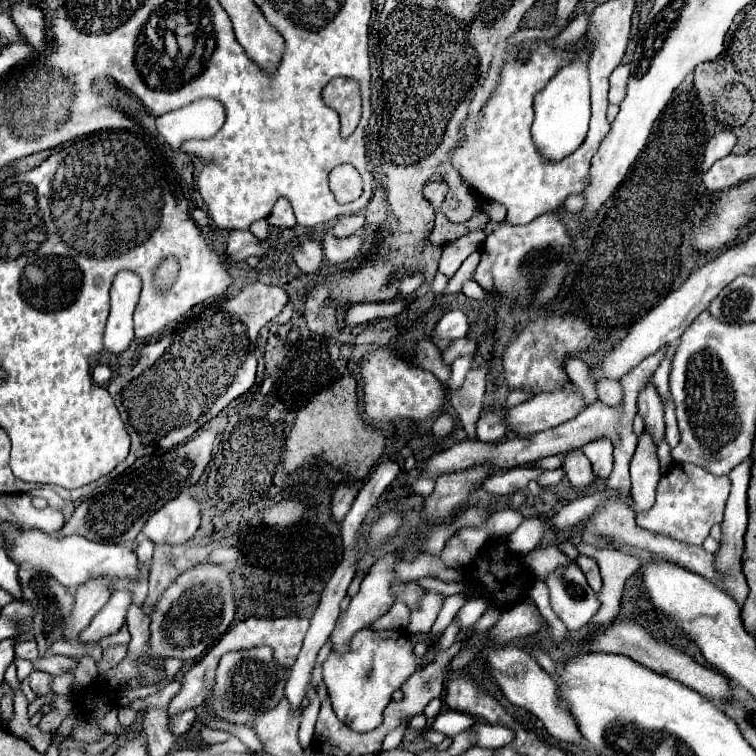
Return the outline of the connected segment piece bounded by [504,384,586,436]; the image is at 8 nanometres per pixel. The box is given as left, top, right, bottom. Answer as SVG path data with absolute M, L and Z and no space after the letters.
M566 384L558 392L542 392L514 408L508 408L504 412L504 424L516 434L532 436L572 420L584 410L584 406L582 392L574 384Z

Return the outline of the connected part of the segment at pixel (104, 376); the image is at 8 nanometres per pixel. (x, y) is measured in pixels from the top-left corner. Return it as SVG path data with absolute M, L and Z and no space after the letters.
M97 365L92 373L94 381L102 386L108 384L108 381L111 379L112 372L110 368L106 365Z

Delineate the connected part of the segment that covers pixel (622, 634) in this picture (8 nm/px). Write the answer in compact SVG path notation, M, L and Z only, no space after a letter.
M616 622L608 628L602 628L598 630L594 636L592 636L592 650L594 652L612 652L612 654L624 654L628 658L632 658L634 662L658 672L658 674L664 674L672 680L678 680L682 682L684 686L704 694L708 700L716 702L716 704L724 704L724 700L732 700L734 698L734 688L730 686L728 678L712 668L706 668L706 666L700 666L696 664L688 654L684 654L682 650L674 648L672 644L666 644L664 640L660 638L654 638L642 624L636 624L636 622Z

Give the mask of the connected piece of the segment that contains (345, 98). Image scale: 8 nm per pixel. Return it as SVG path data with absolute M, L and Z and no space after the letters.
M334 78L322 90L324 102L330 104L340 114L342 122L342 136L348 138L354 128L358 126L362 106L360 106L360 88L358 82L352 78Z

